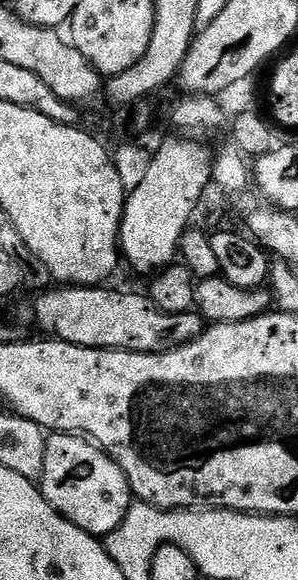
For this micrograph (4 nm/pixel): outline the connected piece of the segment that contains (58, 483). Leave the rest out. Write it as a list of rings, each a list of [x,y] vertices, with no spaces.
[[[50,432],[46,436],[39,488],[47,503],[51,503],[59,515],[98,539],[104,539],[108,533],[115,531],[115,527],[119,527],[119,523],[123,523],[130,505],[135,501],[123,470],[104,453],[100,445],[76,433]]]

